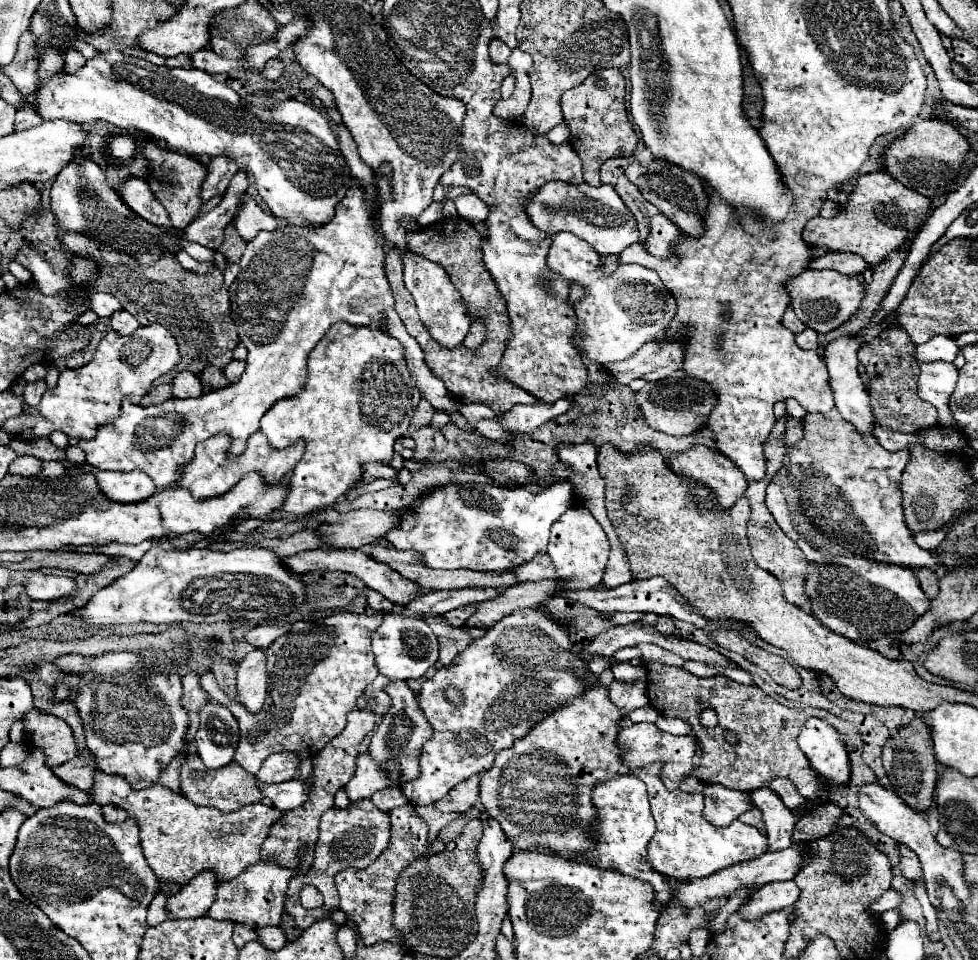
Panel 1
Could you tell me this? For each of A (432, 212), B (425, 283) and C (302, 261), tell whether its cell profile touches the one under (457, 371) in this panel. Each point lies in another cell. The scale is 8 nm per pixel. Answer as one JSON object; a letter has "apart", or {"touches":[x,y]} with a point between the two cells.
{"A":{"touches":[432,222]},"B":{"touches":[414,300]},"C":{"touches":[410,334]}}

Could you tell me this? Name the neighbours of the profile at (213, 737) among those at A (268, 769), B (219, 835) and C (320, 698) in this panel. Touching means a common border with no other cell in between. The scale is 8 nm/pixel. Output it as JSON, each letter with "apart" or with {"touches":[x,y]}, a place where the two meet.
{"A":"apart","B":"apart","C":{"touches":[235,720]}}

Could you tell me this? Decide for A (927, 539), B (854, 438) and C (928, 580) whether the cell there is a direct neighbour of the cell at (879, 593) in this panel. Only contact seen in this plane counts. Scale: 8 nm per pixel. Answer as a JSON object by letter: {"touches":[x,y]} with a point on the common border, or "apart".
{"A":"apart","B":{"touches":[882,562]},"C":{"touches":[920,586]}}

